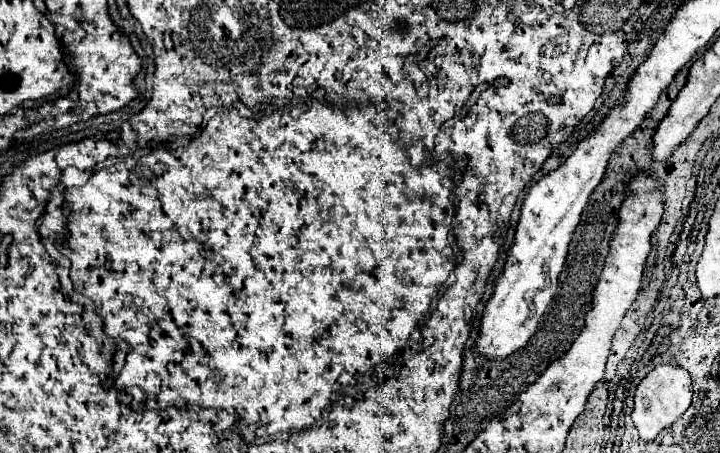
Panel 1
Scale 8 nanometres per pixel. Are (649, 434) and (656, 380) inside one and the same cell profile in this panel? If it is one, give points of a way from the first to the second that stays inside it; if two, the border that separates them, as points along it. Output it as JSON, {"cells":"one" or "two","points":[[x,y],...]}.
{"cells":"one","points":[[655,407]]}

